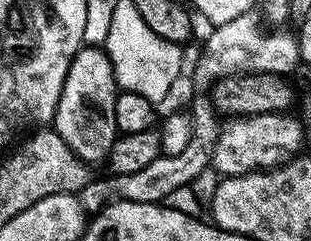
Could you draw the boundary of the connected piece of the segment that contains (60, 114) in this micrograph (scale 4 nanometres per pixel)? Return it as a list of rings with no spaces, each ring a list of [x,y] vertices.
[[[101,48],[78,50],[68,67],[68,75],[64,79],[64,91],[60,95],[60,103],[54,112],[52,128],[54,132],[72,147],[72,151],[81,161],[107,160],[114,142],[119,136],[116,127],[116,82],[112,63]]]

